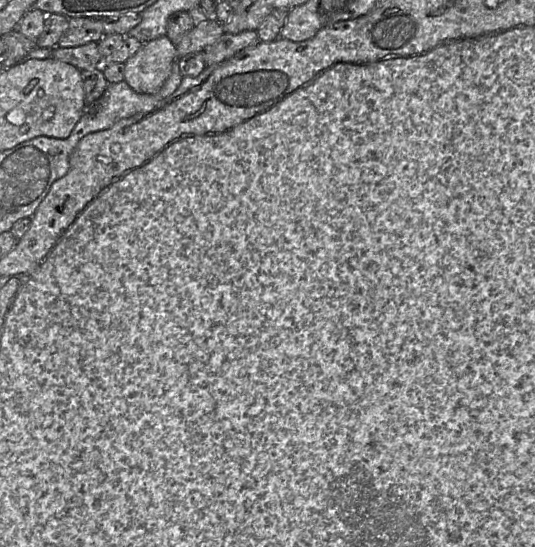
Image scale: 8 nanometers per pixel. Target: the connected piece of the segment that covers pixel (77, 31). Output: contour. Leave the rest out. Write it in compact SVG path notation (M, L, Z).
M69 18L69 26L57 46L69 48L98 42L104 36L102 25L95 18Z

